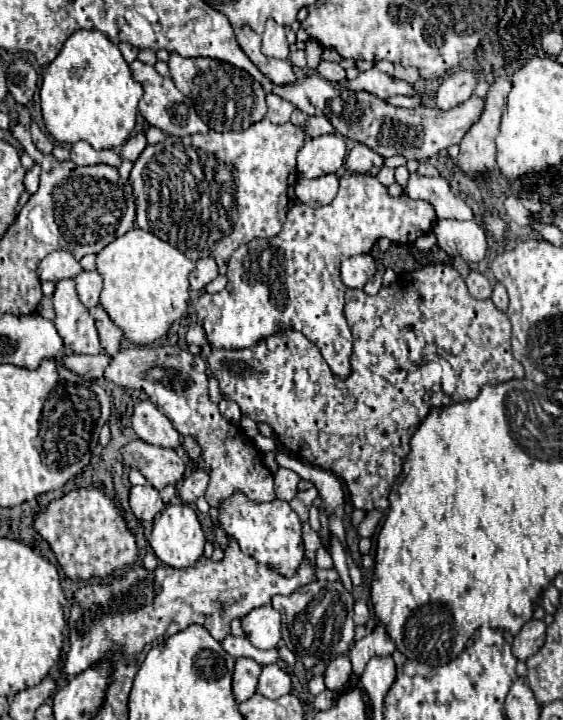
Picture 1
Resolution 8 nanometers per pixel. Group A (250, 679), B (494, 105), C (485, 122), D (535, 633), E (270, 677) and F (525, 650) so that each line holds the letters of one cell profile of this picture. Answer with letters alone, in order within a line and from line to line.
A
B C
D F
E

